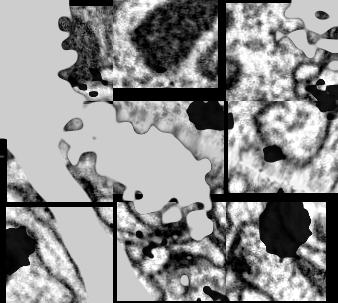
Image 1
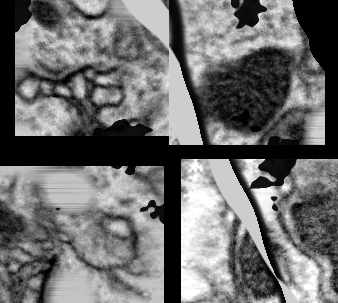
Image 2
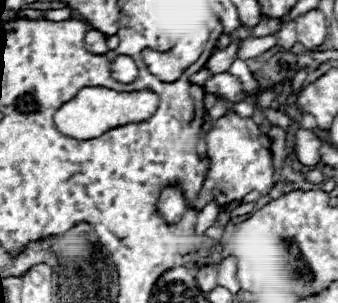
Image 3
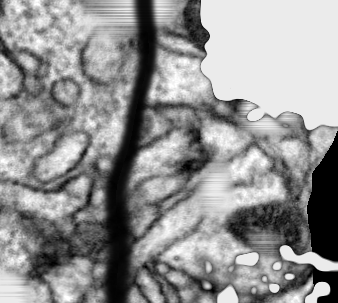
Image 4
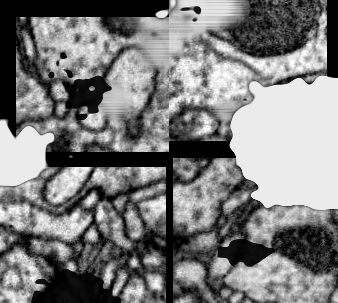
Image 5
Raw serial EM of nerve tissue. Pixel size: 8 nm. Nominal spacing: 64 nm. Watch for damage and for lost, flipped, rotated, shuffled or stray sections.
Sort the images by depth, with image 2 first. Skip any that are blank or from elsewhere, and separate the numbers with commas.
2, 1, 4, 5, 3

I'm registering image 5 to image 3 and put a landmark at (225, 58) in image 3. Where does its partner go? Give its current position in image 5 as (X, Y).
(81, 218)

